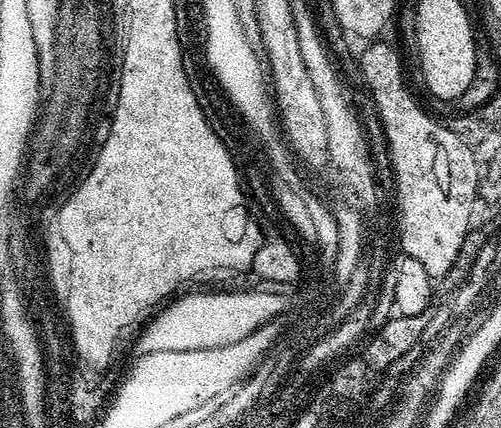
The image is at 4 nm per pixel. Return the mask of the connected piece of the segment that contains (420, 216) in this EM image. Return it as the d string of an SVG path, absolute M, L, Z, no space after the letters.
M375 39L370 42L371 45L359 57L359 69L363 72L363 81L367 84L367 89L371 92L371 101L375 104L375 109L379 112L379 121L381 130L387 138L387 151L390 154L391 170L394 173L394 193L395 203L399 214L399 243L398 248L402 252L408 253L413 259L417 259L417 263L425 266L425 271L429 271L432 279L442 279L457 259L457 251L461 251L461 243L469 240L467 228L471 225L471 212L475 209L475 196L479 193L479 183L481 187L481 165L475 162L472 146L464 143L457 135L453 135L453 131L449 131L446 124L442 120L434 121L421 106L415 102L415 97L411 94L411 89L407 86L407 77L403 74L403 61L399 58L399 53L391 45L386 45L383 39Z

